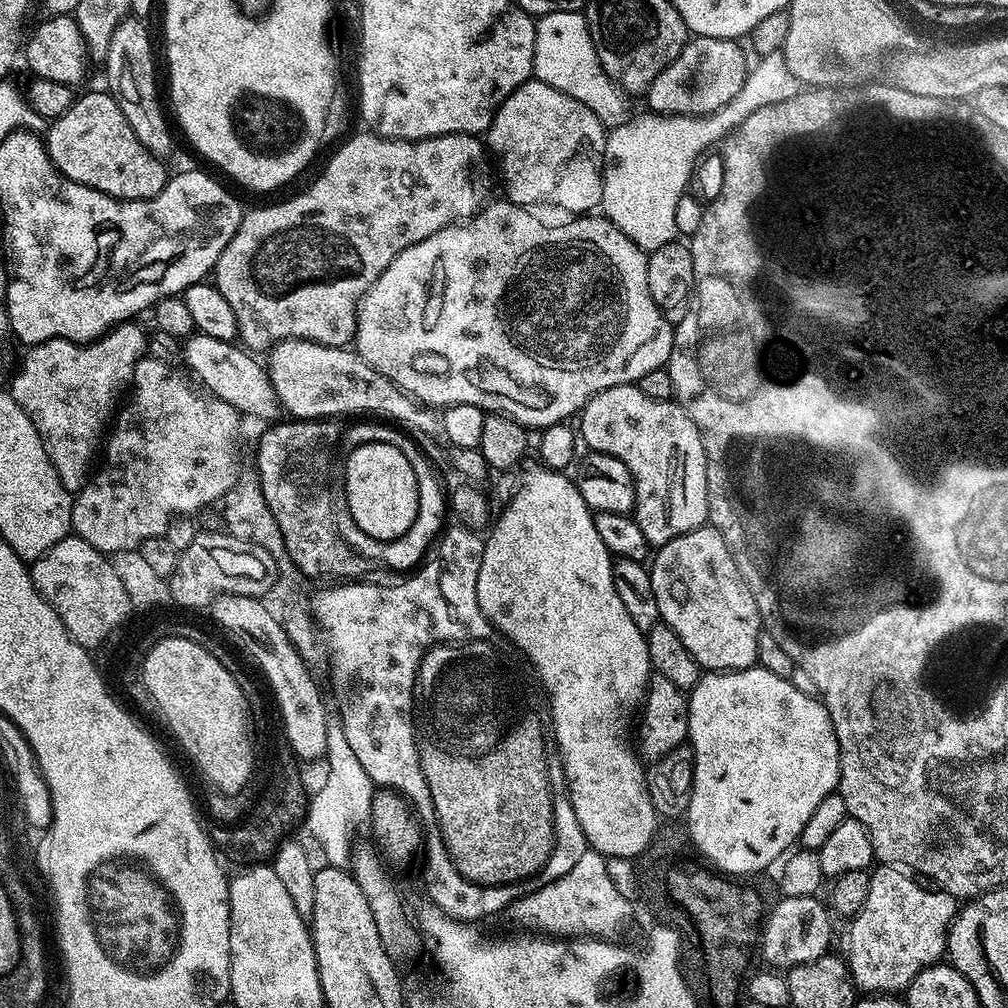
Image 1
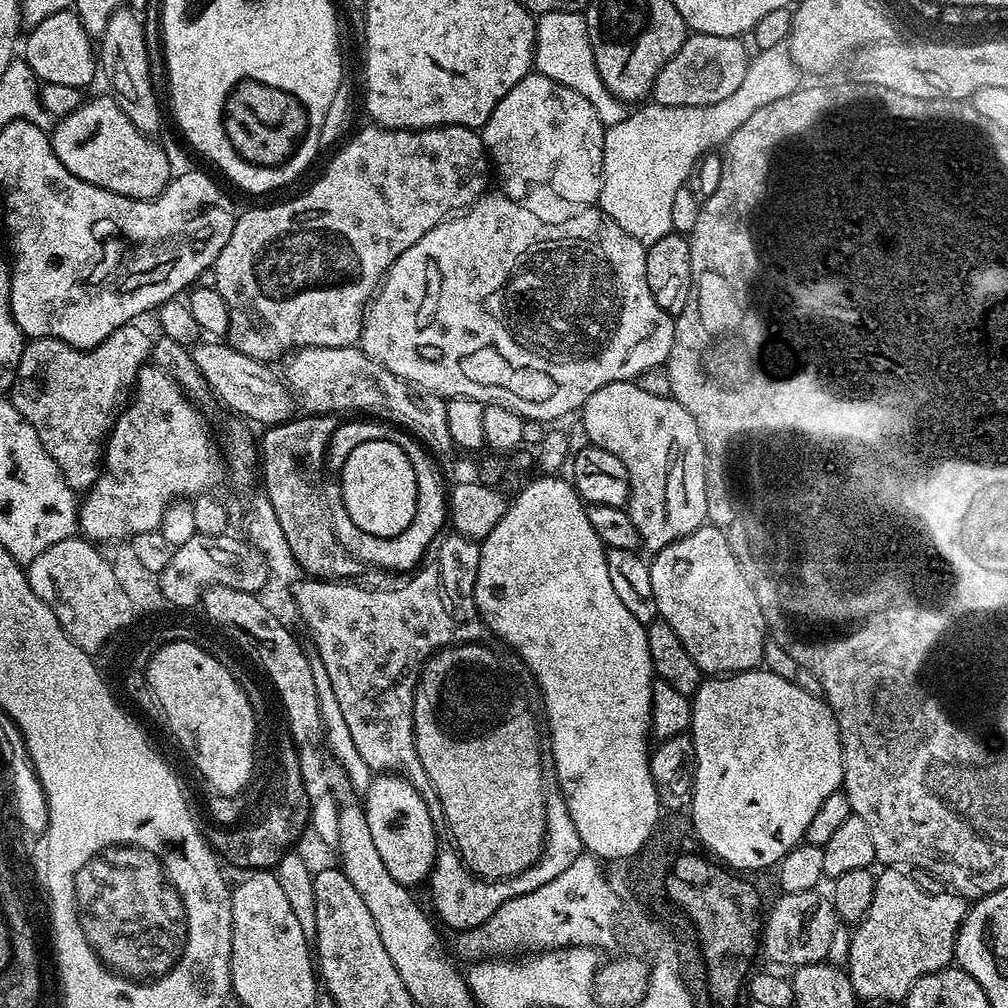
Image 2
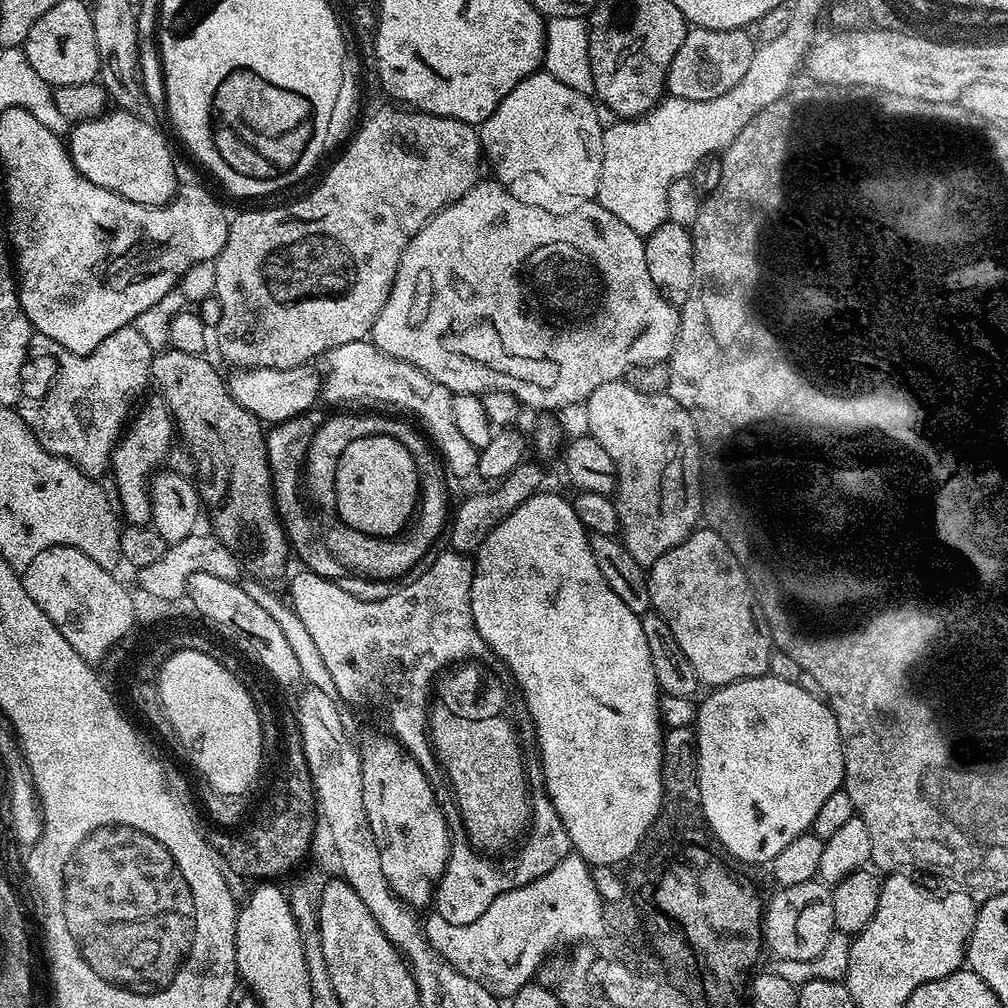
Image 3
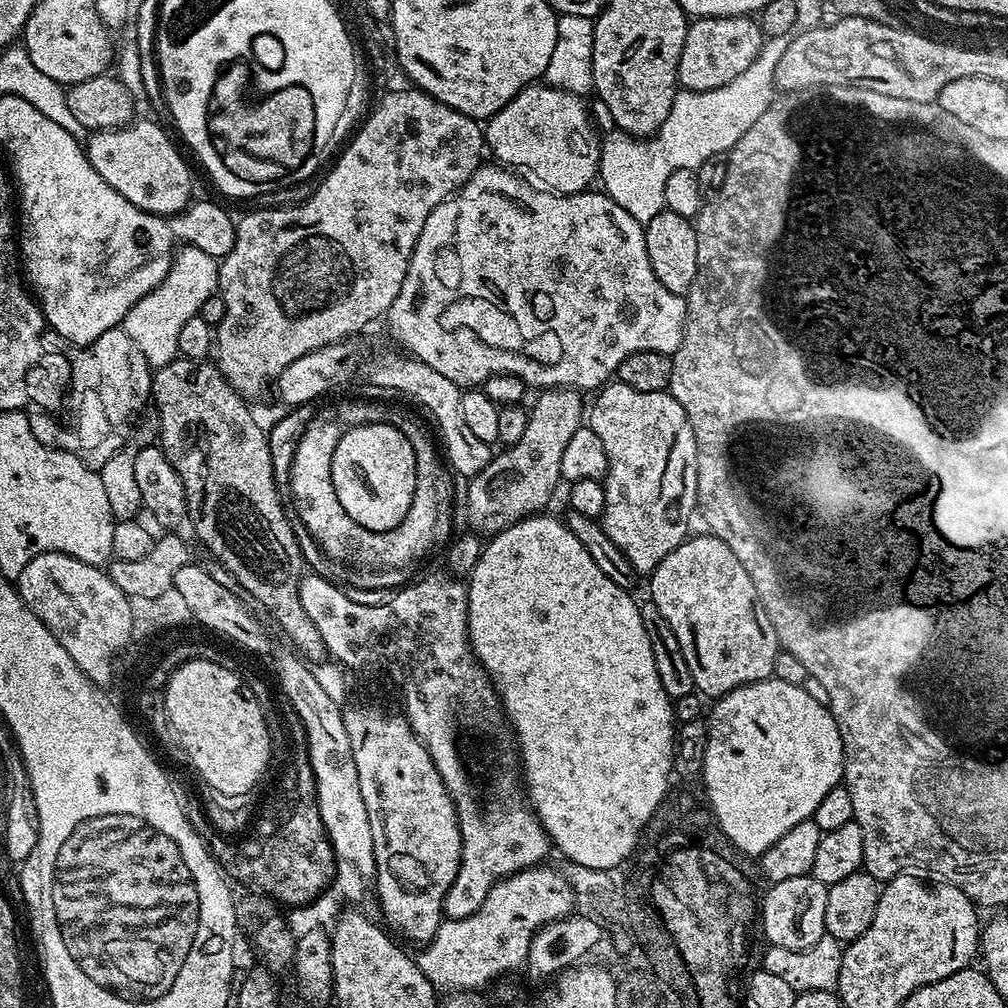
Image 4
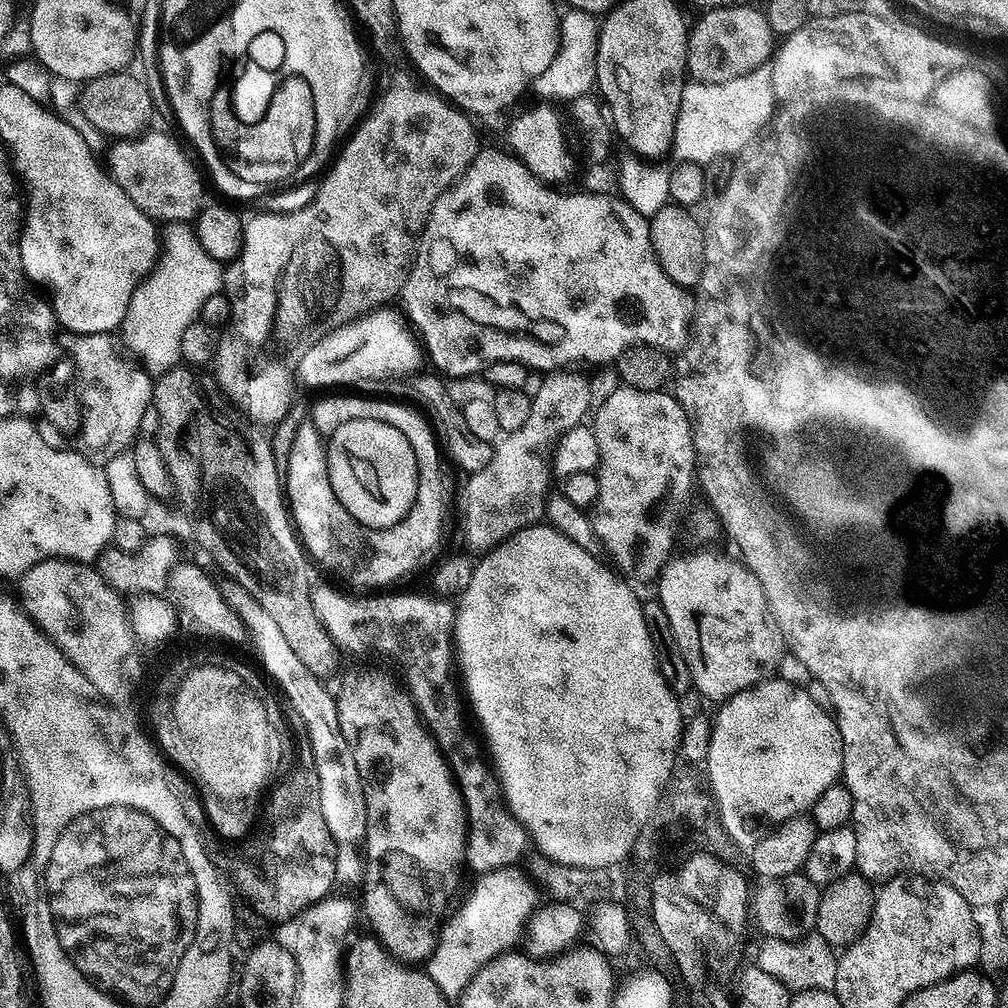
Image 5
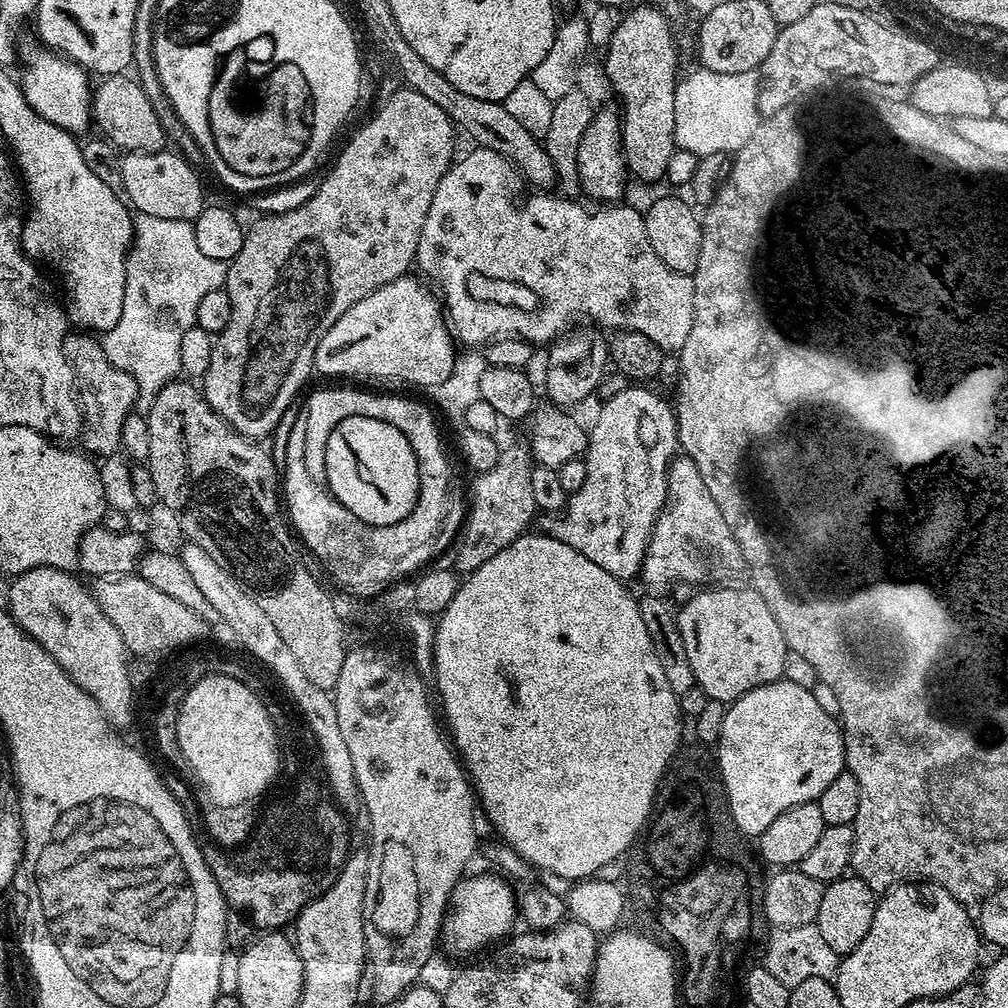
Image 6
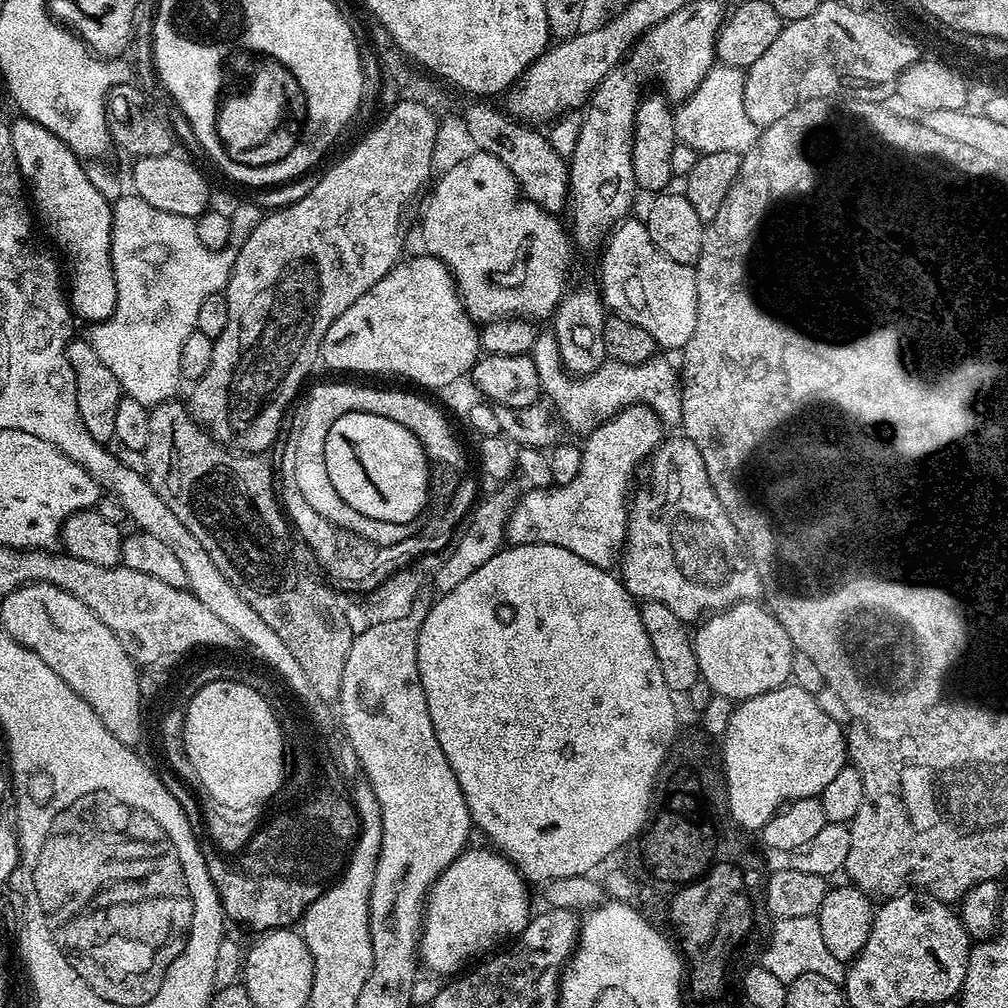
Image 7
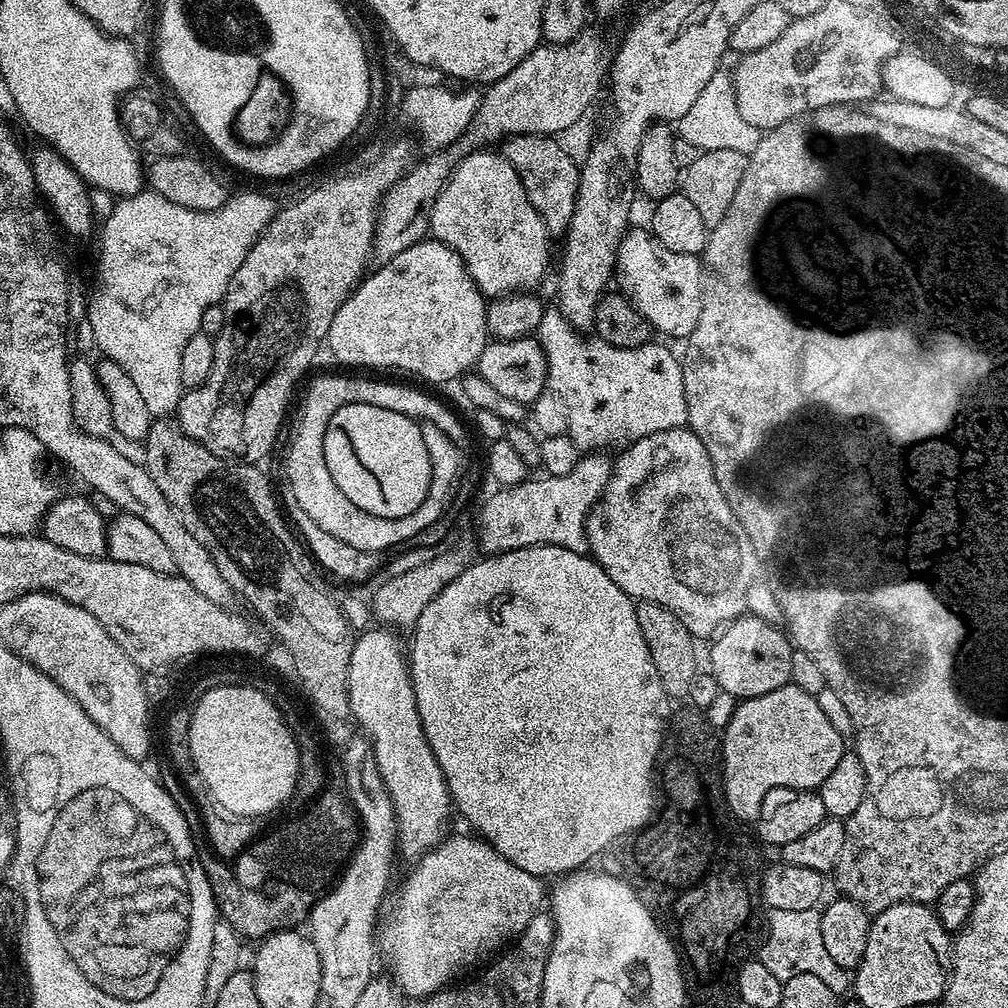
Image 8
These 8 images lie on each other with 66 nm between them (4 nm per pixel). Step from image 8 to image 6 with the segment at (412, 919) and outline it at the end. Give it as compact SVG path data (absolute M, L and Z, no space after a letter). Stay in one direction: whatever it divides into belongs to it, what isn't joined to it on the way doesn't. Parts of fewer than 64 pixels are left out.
M465 875L453 890L442 927L442 944L449 948L449 953L476 952L487 944L495 945L513 931L511 928L516 922L518 924L517 893L512 893L513 885L503 875L495 875Z

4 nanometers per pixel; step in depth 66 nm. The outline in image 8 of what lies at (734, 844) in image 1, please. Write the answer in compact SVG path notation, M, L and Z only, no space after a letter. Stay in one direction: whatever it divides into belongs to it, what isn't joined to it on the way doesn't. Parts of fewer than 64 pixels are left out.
M786 683L770 694L755 696L749 700L740 700L736 705L734 718L730 718L728 727L722 732L722 749L726 758L722 763L724 793L728 799L728 809L742 822L755 821L760 812L762 800L775 788L819 789L820 783L838 766L838 758L846 751L845 737L834 728L826 718L815 696L798 690L793 684Z

